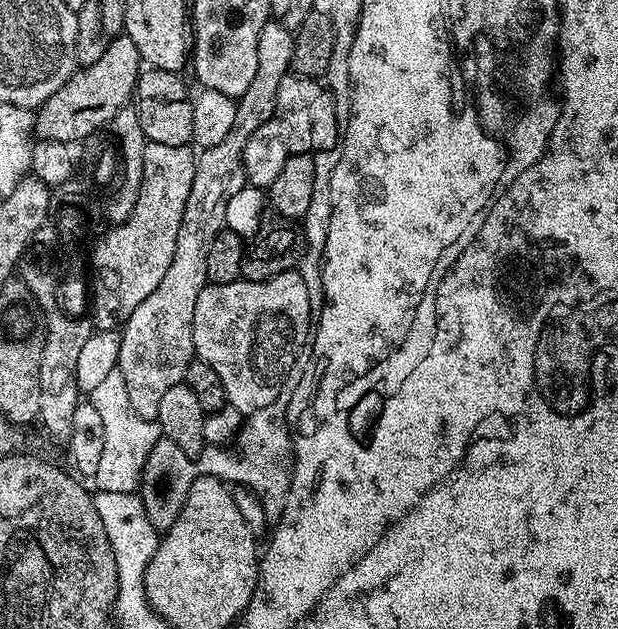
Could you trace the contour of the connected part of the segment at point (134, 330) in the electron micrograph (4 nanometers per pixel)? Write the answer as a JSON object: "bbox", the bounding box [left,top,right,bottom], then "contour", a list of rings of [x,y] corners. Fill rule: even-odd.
{"bbox":[117,22,293,419],"contour":[[[266,22],[256,48],[256,76],[252,76],[252,84],[248,84],[241,98],[237,99],[238,111],[232,132],[228,132],[220,144],[205,147],[197,155],[192,192],[188,192],[188,204],[184,204],[184,220],[180,224],[180,236],[176,236],[172,264],[168,264],[168,272],[164,272],[164,280],[156,284],[156,292],[152,292],[152,296],[148,296],[148,300],[144,300],[124,324],[117,370],[123,374],[129,403],[137,416],[157,419],[164,392],[183,381],[188,364],[195,361],[194,313],[196,296],[200,296],[208,284],[208,244],[226,225],[228,200],[232,200],[232,196],[247,185],[248,179],[242,168],[242,152],[251,134],[259,133],[262,125],[274,118],[276,88],[280,86],[282,77],[291,73],[293,51],[293,33],[283,29],[278,22]]]}

